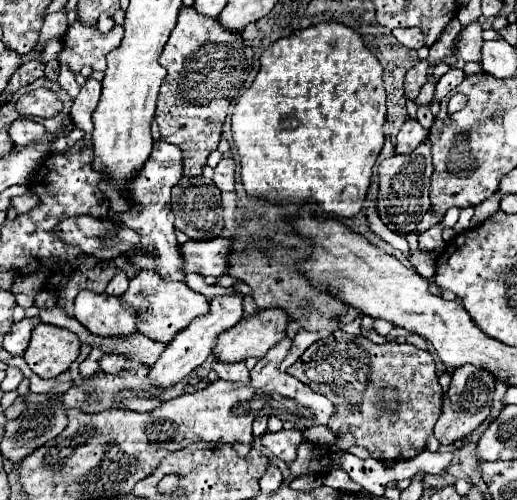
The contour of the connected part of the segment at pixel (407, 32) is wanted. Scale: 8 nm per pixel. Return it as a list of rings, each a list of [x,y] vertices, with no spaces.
[[[396,28],[396,30],[392,30],[392,36],[394,36],[400,44],[404,44],[406,48],[418,50],[418,48],[424,46],[424,38],[422,38],[420,28]]]

